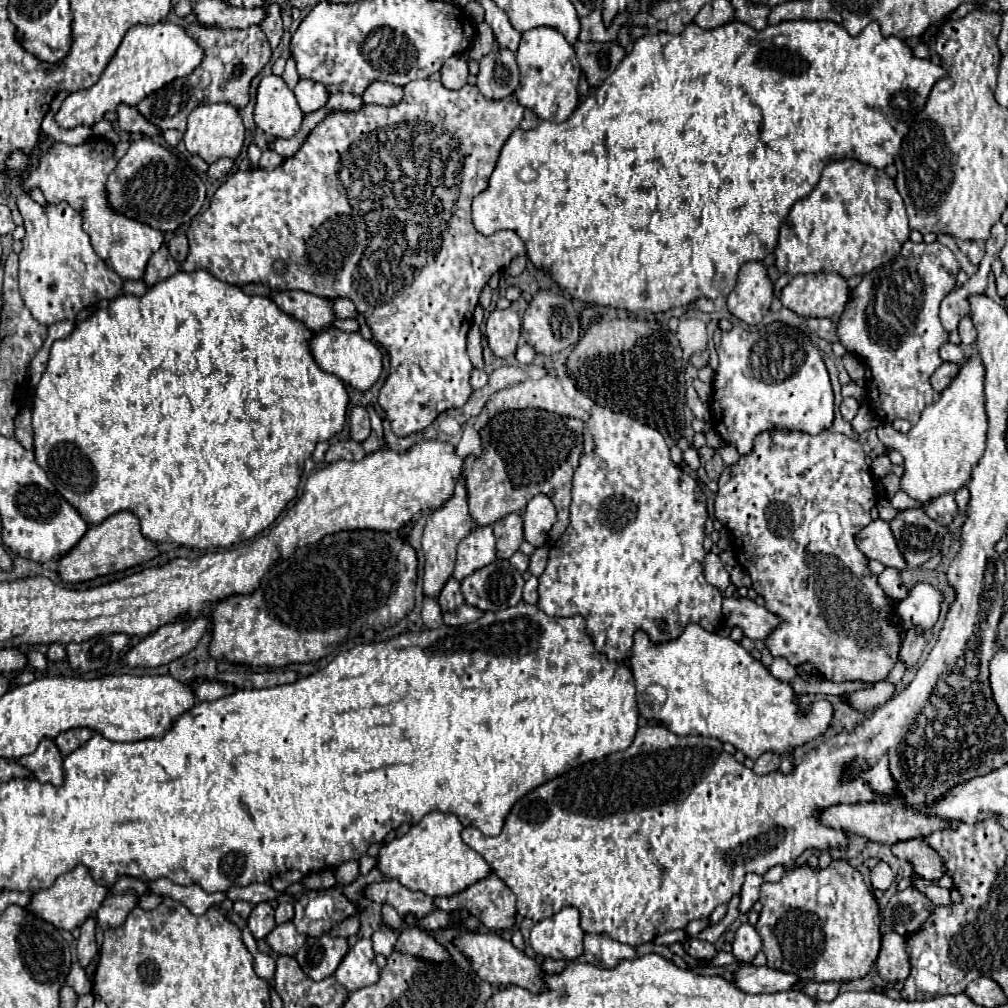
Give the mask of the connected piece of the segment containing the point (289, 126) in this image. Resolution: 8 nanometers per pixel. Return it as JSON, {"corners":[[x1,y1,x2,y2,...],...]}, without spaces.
{"corners":[[267,75,257,87,255,123,273,137,293,137,303,121,303,111,297,105,293,91,277,75]]}

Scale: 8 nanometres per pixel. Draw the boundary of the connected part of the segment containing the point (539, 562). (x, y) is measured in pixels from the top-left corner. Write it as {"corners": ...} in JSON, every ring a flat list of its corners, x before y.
{"corners":[[543,545,543,547,537,547,533,551,533,555,529,557,529,573,539,577,543,571,545,571,545,565,547,565,547,553,549,553,549,545]]}

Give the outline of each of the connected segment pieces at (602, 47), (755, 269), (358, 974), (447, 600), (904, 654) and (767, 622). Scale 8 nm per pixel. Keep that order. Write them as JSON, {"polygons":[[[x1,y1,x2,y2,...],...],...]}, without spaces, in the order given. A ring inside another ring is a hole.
{"polygons":[[[577,41,573,47,577,53,579,65,587,77,587,83,591,87,599,87,617,69,617,65,627,55,623,51,623,47,619,47,613,41,607,41,607,43]],[[749,261,741,267,739,279,731,295,727,297,729,311,749,323,757,325,769,311,773,301,773,283,767,277,767,269,761,261]],[[359,939,347,951,347,957,343,957,343,961,339,963,339,969,335,971,335,979,347,991,373,985,379,979,379,967,375,963,371,939]],[[449,577,445,587,441,589,437,601,439,601,443,611,453,611,453,609,457,609,457,607,461,607,465,603,463,595,461,595,461,589,459,589,459,581,455,577]],[[905,631,905,637,903,637,903,643,901,643,901,649,899,649,899,659,907,665,907,669,915,667,921,659,921,653,925,649,925,637,919,633,919,631]],[[727,597,723,601,723,615,731,627,741,627,743,633,749,639,767,639,769,633,779,627,781,619,767,611,765,607,759,607,751,599,735,599]]]}

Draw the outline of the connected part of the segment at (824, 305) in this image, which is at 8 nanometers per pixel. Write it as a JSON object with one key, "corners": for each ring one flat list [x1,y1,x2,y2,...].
{"corners":[[837,273,795,275,779,295,781,303,801,317,837,317,849,301,849,289]]}

